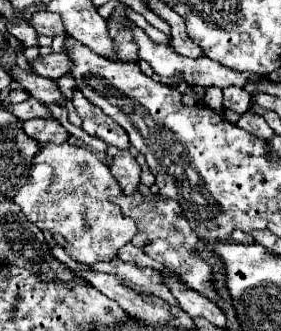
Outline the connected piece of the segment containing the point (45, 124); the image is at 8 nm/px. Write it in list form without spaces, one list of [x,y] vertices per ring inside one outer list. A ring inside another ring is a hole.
[[[33,118],[23,122],[23,132],[37,142],[67,142],[69,132],[53,118]]]

